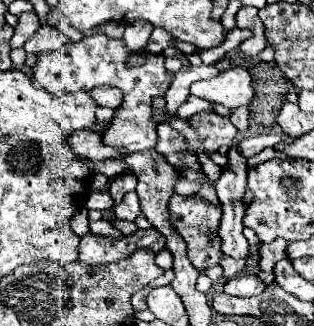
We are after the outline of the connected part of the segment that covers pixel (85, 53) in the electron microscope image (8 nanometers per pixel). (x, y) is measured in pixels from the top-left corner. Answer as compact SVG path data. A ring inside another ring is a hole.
M88 36L76 44L64 44L56 52L38 54L38 64L34 66L34 84L38 88L50 90L54 94L84 90L90 92L98 84L110 84L124 90L124 104L116 112L110 130L102 136L102 144L114 150L142 152L156 146L156 122L152 122L152 98L164 96L172 76L164 68L162 54L148 54L148 62L138 68L128 68L124 60L130 52L124 48L122 40L112 40L108 36Z

